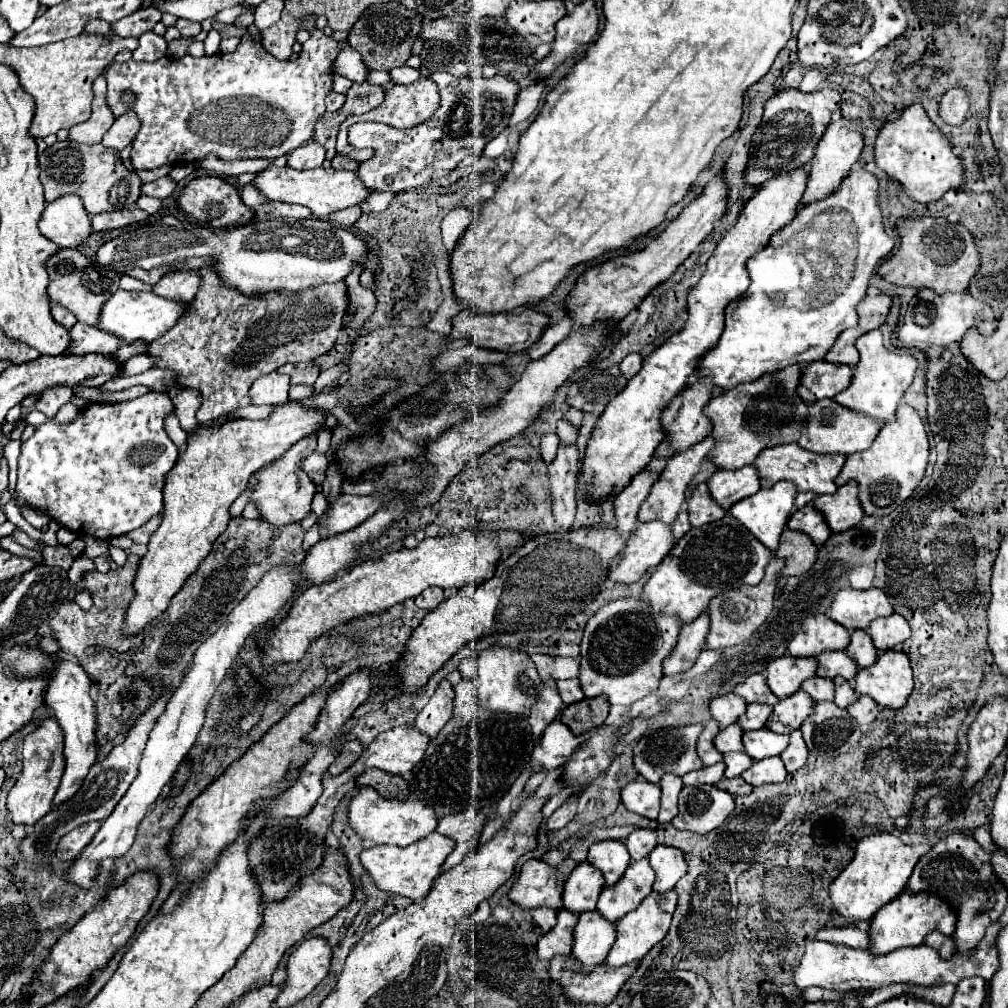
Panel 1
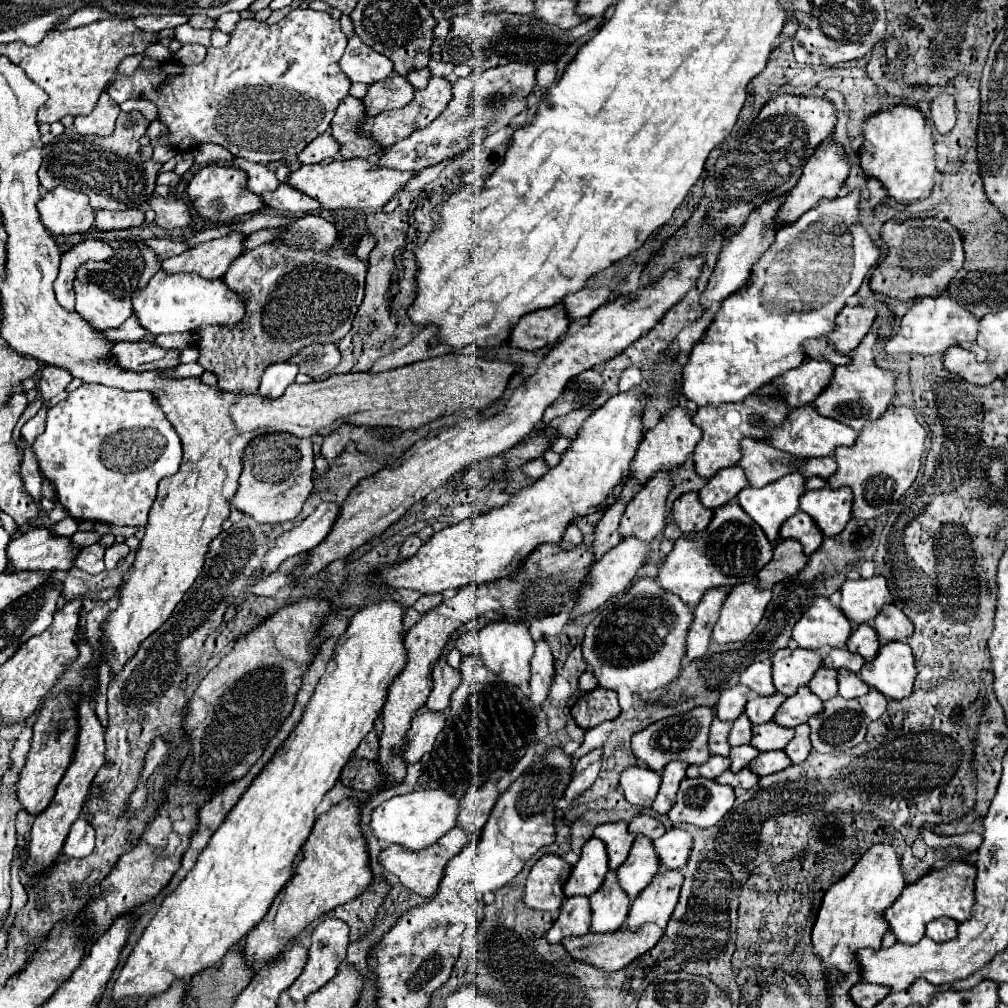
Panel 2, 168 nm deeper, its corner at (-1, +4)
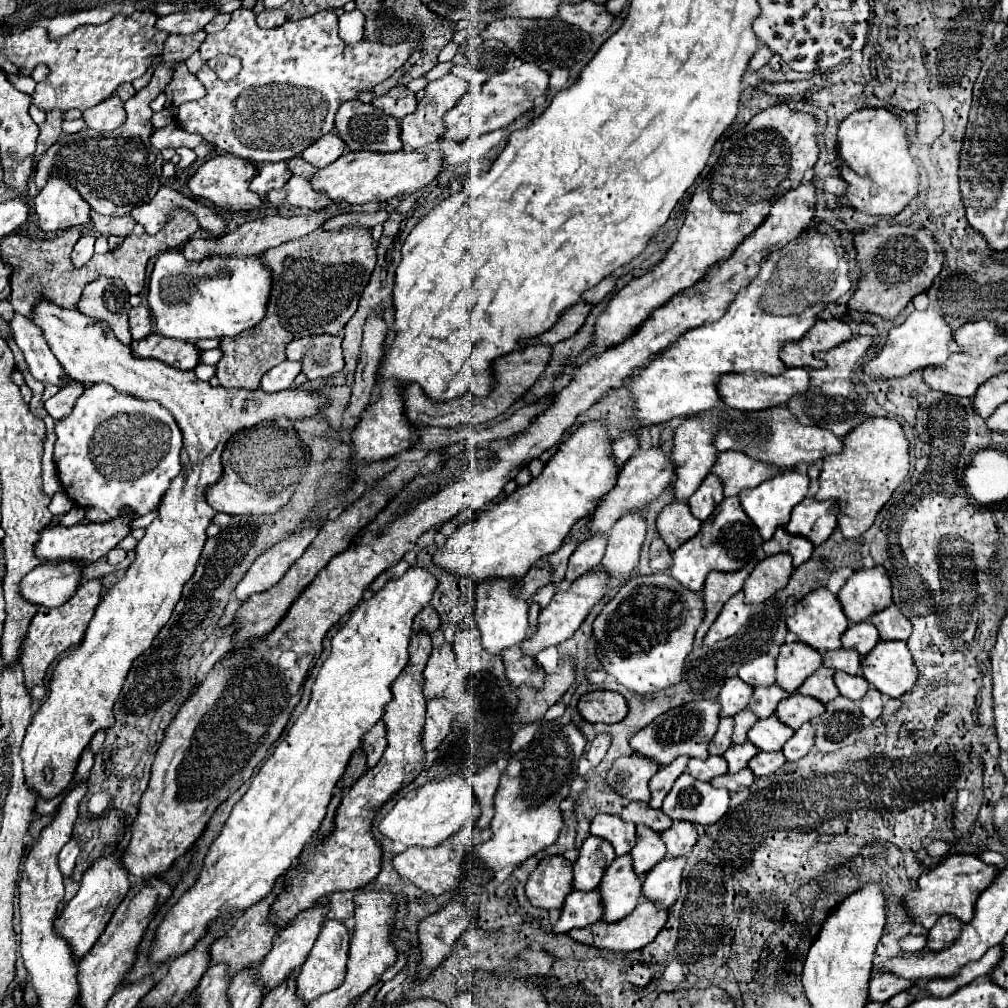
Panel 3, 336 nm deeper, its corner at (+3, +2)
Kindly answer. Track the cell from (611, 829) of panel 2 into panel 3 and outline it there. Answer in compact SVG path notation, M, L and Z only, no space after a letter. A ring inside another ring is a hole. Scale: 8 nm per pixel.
M597 814L591 822L591 834L611 842L617 856L629 854L635 846L635 824L623 822L619 816Z

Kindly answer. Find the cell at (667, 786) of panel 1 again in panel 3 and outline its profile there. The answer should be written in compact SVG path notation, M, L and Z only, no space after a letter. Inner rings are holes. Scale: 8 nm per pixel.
M679 756L675 762L659 768L659 772L657 772L657 774L651 778L651 782L649 782L649 788L651 788L649 806L661 808L661 802L663 802L663 798L669 794L671 786L675 784L675 780L687 770L687 762L689 762L687 756Z

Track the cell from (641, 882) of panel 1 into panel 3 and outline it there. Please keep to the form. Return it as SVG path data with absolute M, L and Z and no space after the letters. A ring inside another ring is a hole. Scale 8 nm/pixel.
M637 824L637 844L631 850L633 856L633 870L637 876L645 876L657 862L665 856L665 844L661 844L661 838L657 832L649 830L647 826Z

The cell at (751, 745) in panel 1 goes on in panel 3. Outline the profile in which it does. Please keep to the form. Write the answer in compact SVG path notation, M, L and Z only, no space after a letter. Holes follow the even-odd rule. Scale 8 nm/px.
M777 716L759 720L751 730L749 730L749 740L761 750L761 752L777 752L783 748L783 744L793 736L795 730L789 726L781 724Z

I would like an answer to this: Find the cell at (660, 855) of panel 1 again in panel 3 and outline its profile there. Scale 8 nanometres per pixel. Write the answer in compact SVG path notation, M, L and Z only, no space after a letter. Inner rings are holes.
M679 822L679 824L673 824L669 830L665 830L661 834L661 840L667 846L667 858L679 858L689 854L689 850L697 842L697 832L693 824Z

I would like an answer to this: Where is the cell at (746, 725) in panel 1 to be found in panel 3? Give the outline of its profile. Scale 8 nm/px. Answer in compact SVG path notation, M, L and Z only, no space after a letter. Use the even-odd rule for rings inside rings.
M777 684L773 686L757 686L753 690L753 696L751 696L751 702L749 702L749 710L757 716L757 718L769 718L777 704L787 698L789 694L785 690L781 690Z

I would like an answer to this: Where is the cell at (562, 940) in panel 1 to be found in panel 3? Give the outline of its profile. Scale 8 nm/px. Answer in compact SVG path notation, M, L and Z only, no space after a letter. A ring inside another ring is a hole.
M597 890L593 892L571 892L565 898L561 918L553 926L553 932L567 934L573 928L585 928L593 922L597 922L603 914L601 908L601 896Z

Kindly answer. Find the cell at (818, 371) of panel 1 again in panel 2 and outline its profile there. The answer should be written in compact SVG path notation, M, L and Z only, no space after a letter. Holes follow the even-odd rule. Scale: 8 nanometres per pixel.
M805 360L799 368L785 372L771 384L763 386L759 392L765 392L765 396L777 396L777 392L783 390L785 402L793 408L813 402L825 390L825 384L829 384L831 376L833 366L829 362Z

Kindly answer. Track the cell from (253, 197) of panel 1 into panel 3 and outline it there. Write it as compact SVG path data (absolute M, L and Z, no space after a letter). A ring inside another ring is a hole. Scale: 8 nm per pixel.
M269 162L269 164L259 166L249 188L263 196L275 188L283 188L289 178L291 178L291 172L287 170L287 162L275 162L275 164Z

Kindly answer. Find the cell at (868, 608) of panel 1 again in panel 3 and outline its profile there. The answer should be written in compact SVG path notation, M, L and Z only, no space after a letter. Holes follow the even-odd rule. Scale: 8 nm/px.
M885 568L857 570L837 594L851 622L865 622L871 614L891 606L891 582Z

